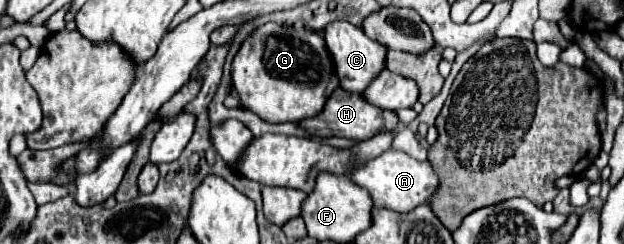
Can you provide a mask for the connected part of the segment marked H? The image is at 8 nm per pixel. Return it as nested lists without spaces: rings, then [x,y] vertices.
[[[338,87],[338,91],[334,91],[334,95],[328,97],[320,115],[298,123],[298,127],[302,127],[310,137],[346,137],[352,141],[366,141],[366,139],[378,135],[382,129],[390,131],[396,125],[398,125],[398,117],[394,111],[382,111],[378,107],[370,107],[360,97],[360,93],[342,91],[340,87]]]

